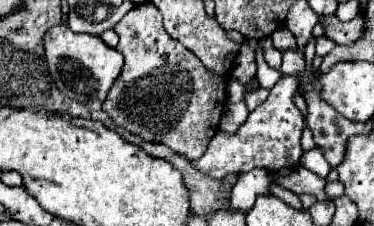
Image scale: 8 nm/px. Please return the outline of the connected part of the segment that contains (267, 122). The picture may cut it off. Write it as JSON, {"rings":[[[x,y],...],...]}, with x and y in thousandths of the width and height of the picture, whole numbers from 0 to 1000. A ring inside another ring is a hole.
{"rings":[[[754,336],[738,381],[722,398],[717,442],[706,442],[684,487],[674,487],[658,522],[658,540],[626,584],[604,593],[588,584],[572,593],[551,681],[519,717],[519,735],[561,779],[561,788],[599,788],[620,761],[668,761],[679,743],[706,743],[738,770],[754,743],[791,743],[802,726],[807,690],[807,575],[813,575],[813,522],[807,496],[786,460],[786,407],[797,398],[797,354],[786,336]]]}

